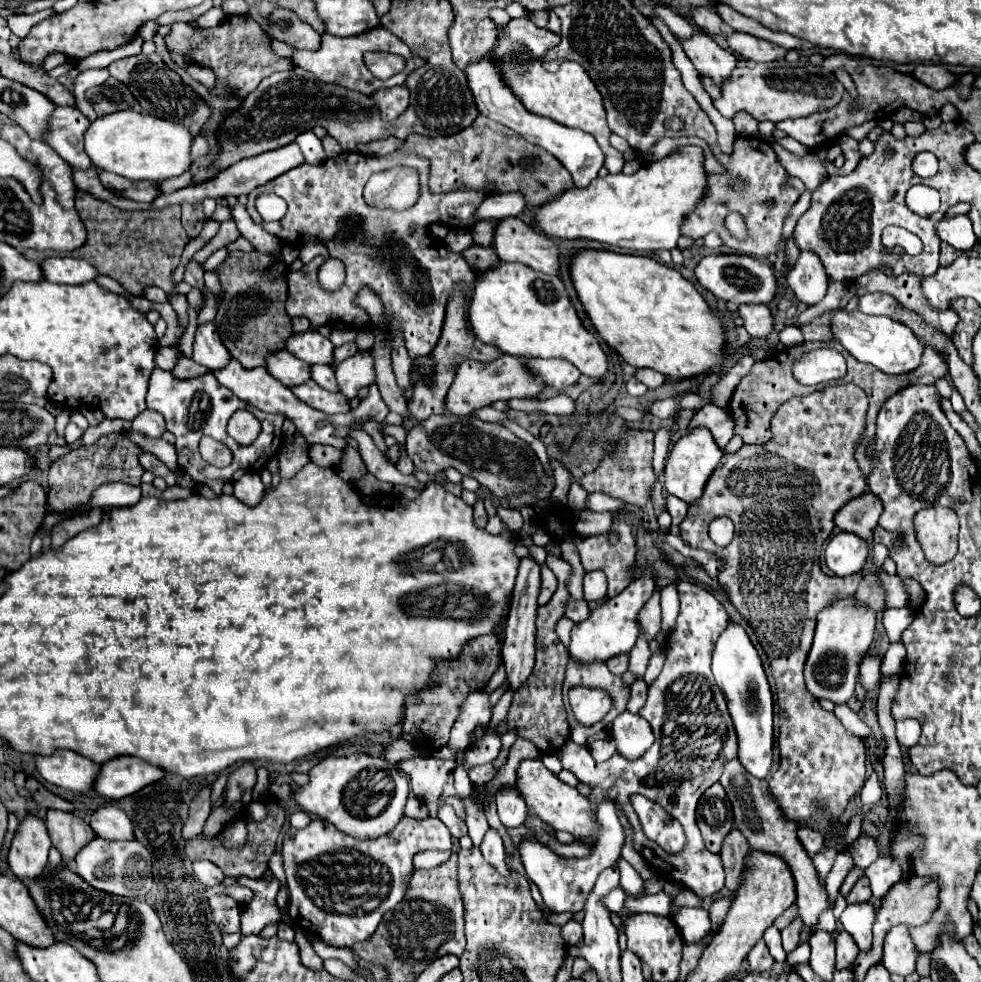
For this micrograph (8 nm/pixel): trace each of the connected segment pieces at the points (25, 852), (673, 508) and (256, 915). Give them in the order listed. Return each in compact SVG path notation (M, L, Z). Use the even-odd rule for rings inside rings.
M26 815L18 825L8 851L8 865L18 879L36 879L44 873L48 861L50 837L42 817Z
M668 495L668 497L666 497L666 509L668 509L668 513L672 515L672 525L680 525L680 523L684 521L684 517L686 517L688 505L686 505L684 501L680 501L678 497Z
M240 876L237 877L237 884L250 887L256 893L256 897L248 903L246 911L242 911L242 935L258 935L264 925L280 921L280 911L274 905L280 889L276 879L272 883L266 883L264 879Z

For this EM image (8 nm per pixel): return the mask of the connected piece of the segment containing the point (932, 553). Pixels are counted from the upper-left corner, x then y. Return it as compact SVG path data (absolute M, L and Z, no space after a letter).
M922 509L914 517L916 537L928 561L942 565L958 552L959 519L952 509Z

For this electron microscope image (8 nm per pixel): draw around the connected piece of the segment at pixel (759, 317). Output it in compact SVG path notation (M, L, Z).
M740 305L738 313L750 337L766 337L772 331L772 315L766 305Z

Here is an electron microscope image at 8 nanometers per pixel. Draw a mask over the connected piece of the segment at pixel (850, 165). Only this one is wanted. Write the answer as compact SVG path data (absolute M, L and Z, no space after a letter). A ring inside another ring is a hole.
M842 137L840 141L840 147L842 147L842 153L844 153L844 167L840 167L838 169L838 175L848 175L848 173L852 173L854 169L856 169L856 165L860 163L860 159L862 159L862 155L860 155L860 151L858 151L858 141L854 141L854 139L850 139L850 137Z

